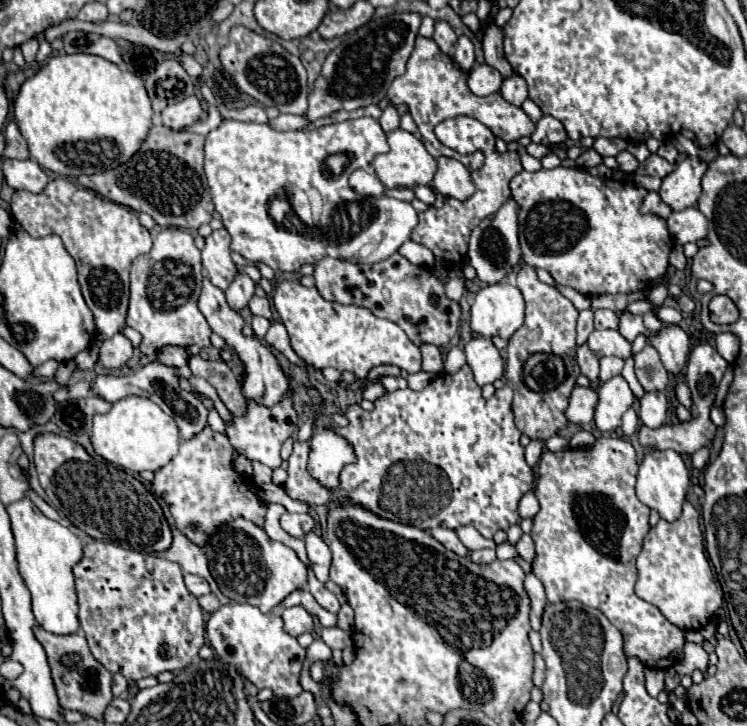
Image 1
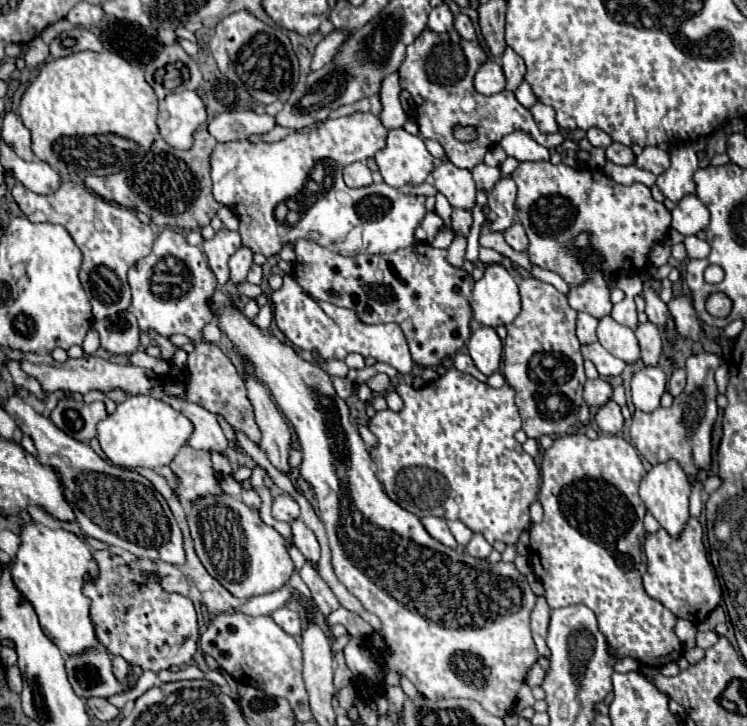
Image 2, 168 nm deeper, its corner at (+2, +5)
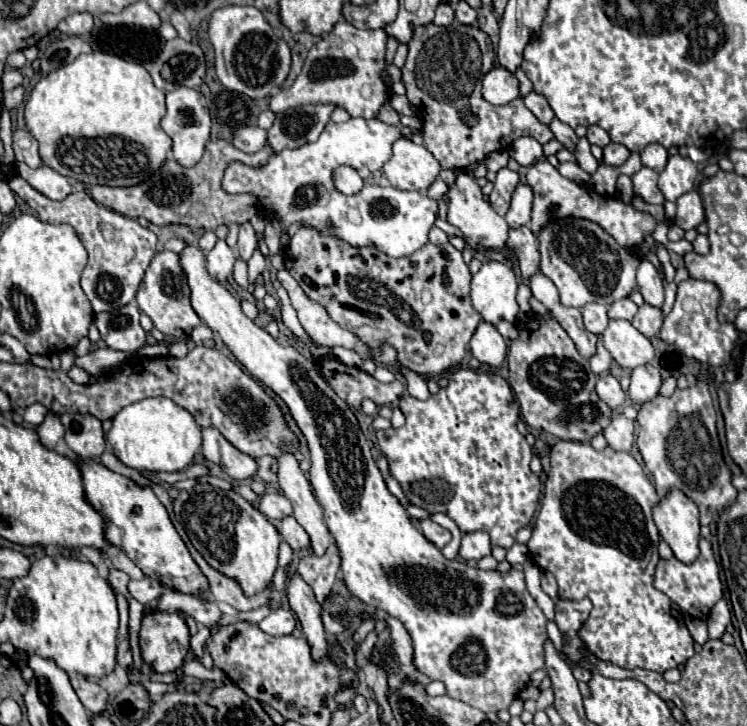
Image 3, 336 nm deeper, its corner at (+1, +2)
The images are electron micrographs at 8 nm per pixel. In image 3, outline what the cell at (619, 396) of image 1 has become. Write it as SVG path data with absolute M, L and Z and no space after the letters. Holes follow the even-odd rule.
M615 414L609 426L605 428L605 438L611 448L627 452L631 450L631 444L633 444L633 430L635 430L633 420L627 420L623 414Z

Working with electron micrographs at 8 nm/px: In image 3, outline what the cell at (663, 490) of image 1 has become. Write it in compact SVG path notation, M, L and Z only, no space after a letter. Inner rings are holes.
M671 488L653 506L653 520L661 538L671 546L679 560L689 564L695 556L699 556L699 510L685 492Z

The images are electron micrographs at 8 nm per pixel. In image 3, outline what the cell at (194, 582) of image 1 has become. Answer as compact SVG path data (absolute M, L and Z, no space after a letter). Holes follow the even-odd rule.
M145 578L145 580L131 580L129 582L129 592L135 600L141 604L151 604L161 598L163 594L163 584L155 578Z

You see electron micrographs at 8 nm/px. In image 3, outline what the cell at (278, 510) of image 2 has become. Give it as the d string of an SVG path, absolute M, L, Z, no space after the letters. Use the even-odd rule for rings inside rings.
M267 492L261 496L259 510L269 518L269 520L283 520L293 514L291 502L281 494L281 492Z

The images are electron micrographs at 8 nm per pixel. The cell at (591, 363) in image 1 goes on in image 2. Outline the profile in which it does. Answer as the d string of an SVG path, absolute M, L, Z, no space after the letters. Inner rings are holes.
M578 313L576 319L576 335L580 339L580 343L592 343L596 341L596 327L598 327L598 319L592 317L590 313Z

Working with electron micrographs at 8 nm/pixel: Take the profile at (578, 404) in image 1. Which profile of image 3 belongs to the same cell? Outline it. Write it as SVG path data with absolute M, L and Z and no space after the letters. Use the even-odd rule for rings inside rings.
M611 374L599 376L595 390L597 390L597 396L599 396L609 408L613 408L613 410L619 408L619 406L625 402L625 396L627 396L627 394L621 390L619 380L613 378Z

